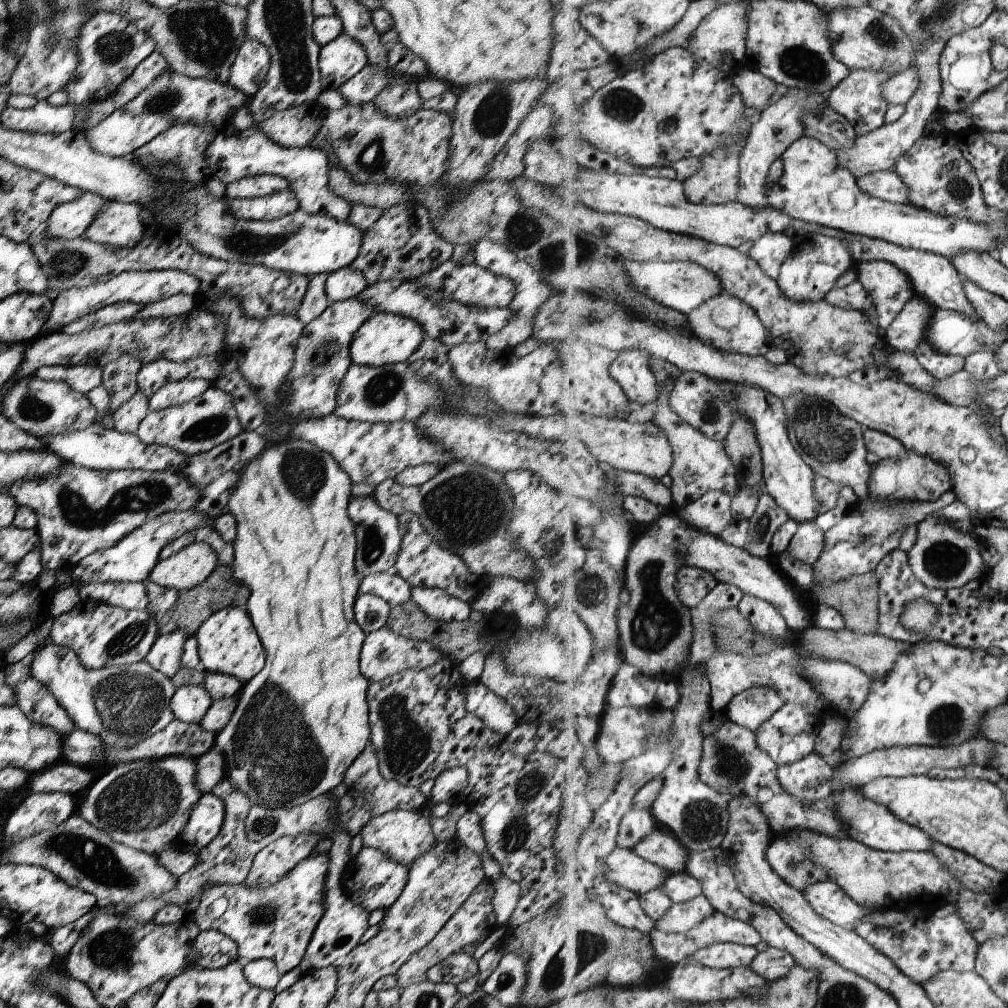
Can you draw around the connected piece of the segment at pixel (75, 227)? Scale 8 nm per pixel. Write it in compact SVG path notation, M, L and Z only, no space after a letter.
M82 191L77 200L69 200L53 208L43 225L45 234L61 240L83 237L85 230L105 204L107 198L101 198L99 194L93 192Z

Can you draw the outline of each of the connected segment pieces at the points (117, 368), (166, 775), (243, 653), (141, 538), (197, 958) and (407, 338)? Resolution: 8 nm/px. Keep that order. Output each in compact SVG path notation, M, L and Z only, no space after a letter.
M121 354L117 360L111 360L101 370L101 383L109 392L109 406L107 412L112 415L115 408L119 408L125 400L129 400L137 390L135 374L141 366L137 357L129 354Z
M165 756L161 759L119 762L93 780L75 814L107 834L116 844L153 855L167 851L175 847L178 836L189 820L191 808L201 798L201 790L197 790L193 782L197 772L195 761L187 756Z
M243 606L220 609L205 618L195 632L201 668L206 672L233 676L241 684L247 683L264 666L265 654L259 638Z
M189 509L183 512L167 512L160 516L145 520L141 527L135 528L117 544L111 544L109 548L95 550L88 556L82 557L77 563L67 567L69 578L71 578L71 587L78 587L81 584L101 582L137 582L141 583L147 579L153 566L157 564L159 550L163 544L168 544L169 540L179 538L183 532L189 532L199 526L212 525L214 518L201 516L197 512L191 512Z
M214 929L199 931L193 940L191 956L198 969L217 969L233 960L239 961L233 940Z
M373 313L373 316L367 318L357 328L357 332L349 342L349 359L354 364L369 367L406 362L425 336L421 326L411 318L394 313Z

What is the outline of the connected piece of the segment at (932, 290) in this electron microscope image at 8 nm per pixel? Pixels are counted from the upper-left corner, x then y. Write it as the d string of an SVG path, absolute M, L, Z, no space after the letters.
M849 233L845 239L852 248L853 258L857 264L861 262L873 262L873 260L883 260L895 264L911 280L916 295L925 298L936 309L948 309L965 314L975 314L976 309L969 302L965 294L964 278L955 268L953 262L945 256L933 254L933 252L923 252L915 248L905 248L881 238L871 238L869 236L854 235Z

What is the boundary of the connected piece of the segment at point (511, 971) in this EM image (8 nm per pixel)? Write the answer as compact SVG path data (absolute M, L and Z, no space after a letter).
M511 952L504 954L495 970L487 976L481 990L503 1006L516 1007L525 984L525 962Z

